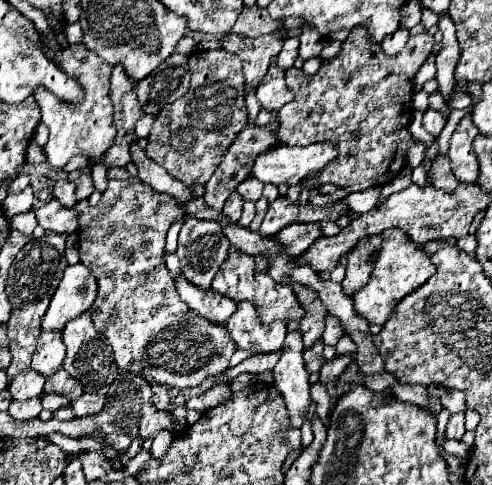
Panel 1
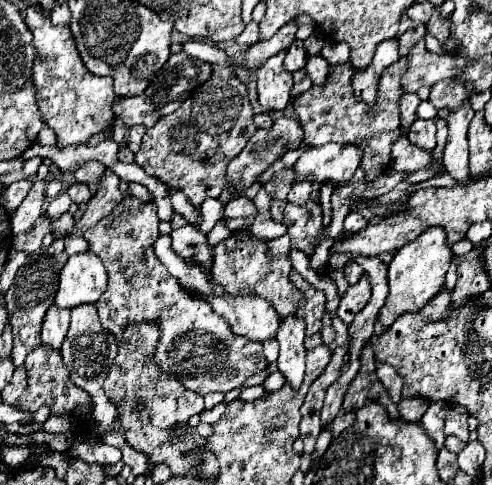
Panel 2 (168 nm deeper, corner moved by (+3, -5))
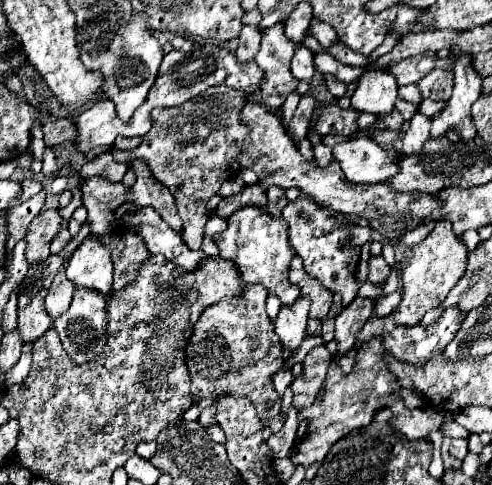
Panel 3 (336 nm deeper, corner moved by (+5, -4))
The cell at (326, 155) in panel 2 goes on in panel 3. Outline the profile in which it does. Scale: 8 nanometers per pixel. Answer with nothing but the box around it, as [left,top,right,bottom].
[334,135,400,183]

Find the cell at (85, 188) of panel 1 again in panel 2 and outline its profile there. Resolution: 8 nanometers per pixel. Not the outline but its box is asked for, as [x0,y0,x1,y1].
[74,162,104,194]

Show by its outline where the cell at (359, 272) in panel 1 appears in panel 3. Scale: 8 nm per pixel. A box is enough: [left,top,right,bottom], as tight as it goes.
[334,297,374,357]

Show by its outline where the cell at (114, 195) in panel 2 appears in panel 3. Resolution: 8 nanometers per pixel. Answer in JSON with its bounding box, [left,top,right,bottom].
[18,223,92,343]

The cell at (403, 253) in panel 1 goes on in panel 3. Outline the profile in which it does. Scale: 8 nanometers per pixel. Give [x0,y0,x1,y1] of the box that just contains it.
[392,221,468,325]

